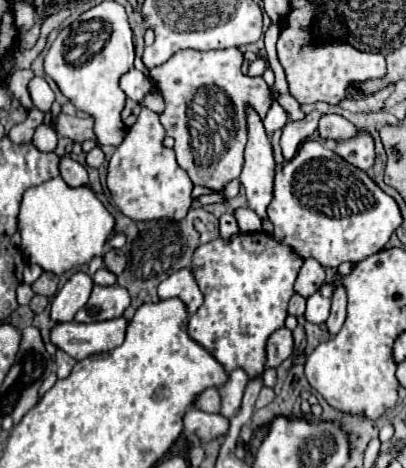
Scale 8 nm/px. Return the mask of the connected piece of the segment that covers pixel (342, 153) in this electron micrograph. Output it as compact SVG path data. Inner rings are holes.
M363 131L357 137L353 137L353 139L335 143L333 151L339 157L343 157L347 163L351 163L351 165L355 165L355 167L359 167L363 171L373 167L373 161L375 161L373 139L371 139L371 135L367 135Z

